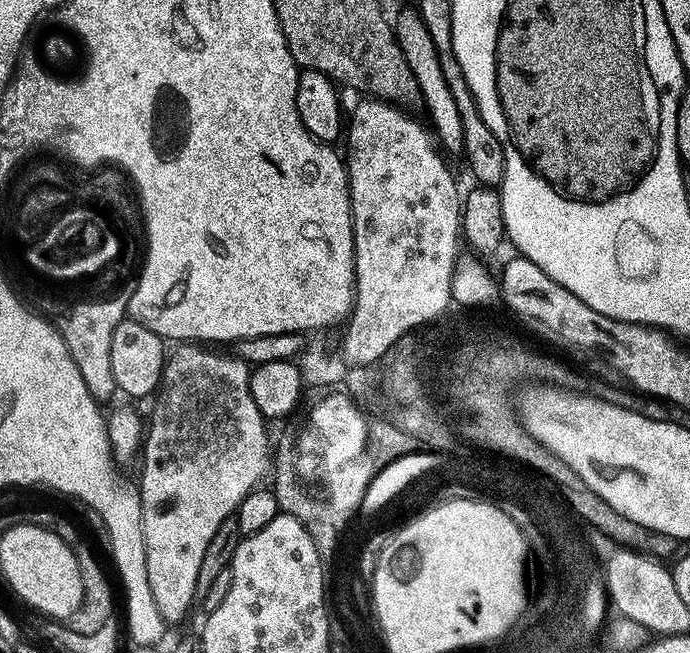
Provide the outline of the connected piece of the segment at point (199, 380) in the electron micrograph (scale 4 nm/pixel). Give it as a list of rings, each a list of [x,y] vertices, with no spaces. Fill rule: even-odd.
[[[184,342],[177,348],[180,349],[173,356],[171,353],[167,357],[164,376],[154,396],[156,405],[152,408],[152,421],[149,419],[146,424],[142,445],[144,466],[138,483],[150,590],[154,590],[158,614],[162,614],[168,626],[178,623],[194,608],[195,582],[210,540],[217,534],[222,522],[226,522],[228,517],[235,517],[236,507],[242,498],[253,492],[263,481],[260,479],[270,472],[269,425],[251,393],[249,364],[235,354],[223,356],[220,353],[223,351],[196,342]]]

